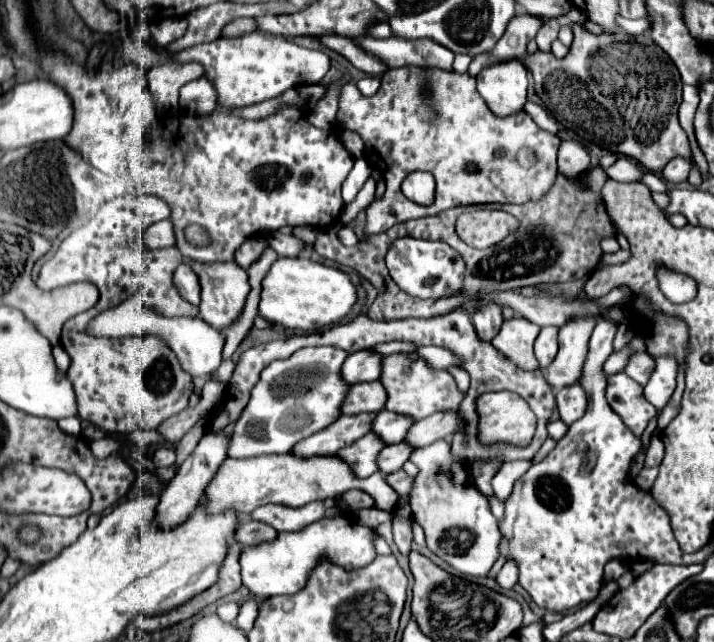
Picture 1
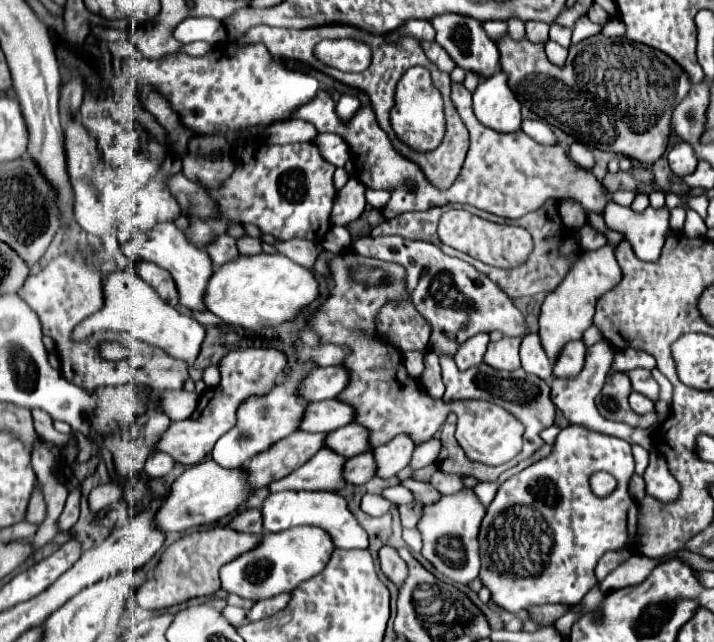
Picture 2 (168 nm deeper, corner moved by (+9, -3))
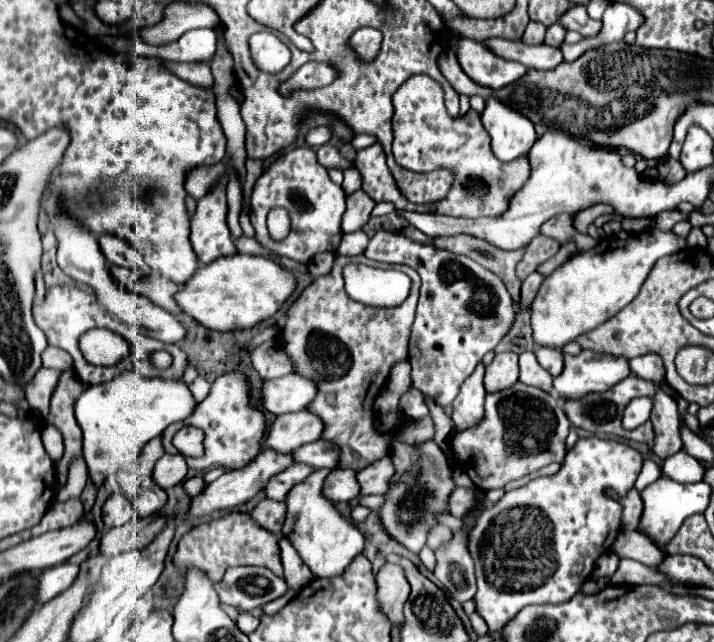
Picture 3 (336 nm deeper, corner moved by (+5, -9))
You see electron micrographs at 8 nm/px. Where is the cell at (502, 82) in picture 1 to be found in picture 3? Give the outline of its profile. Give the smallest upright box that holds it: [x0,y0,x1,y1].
[482,99,536,161]

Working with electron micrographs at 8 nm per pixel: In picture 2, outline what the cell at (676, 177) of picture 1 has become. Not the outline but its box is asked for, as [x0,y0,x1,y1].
[668,141,698,177]

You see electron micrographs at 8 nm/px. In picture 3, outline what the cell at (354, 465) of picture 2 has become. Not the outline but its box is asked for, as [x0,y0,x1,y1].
[324,469,360,503]

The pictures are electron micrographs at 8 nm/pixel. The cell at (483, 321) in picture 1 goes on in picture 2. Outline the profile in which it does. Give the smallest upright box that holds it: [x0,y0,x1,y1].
[454,335,488,371]

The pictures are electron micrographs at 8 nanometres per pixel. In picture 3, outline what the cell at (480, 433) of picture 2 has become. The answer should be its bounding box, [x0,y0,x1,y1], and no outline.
[278,255,436,471]

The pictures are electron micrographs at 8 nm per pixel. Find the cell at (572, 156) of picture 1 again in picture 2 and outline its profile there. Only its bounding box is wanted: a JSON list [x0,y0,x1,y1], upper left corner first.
[560,201,586,229]

